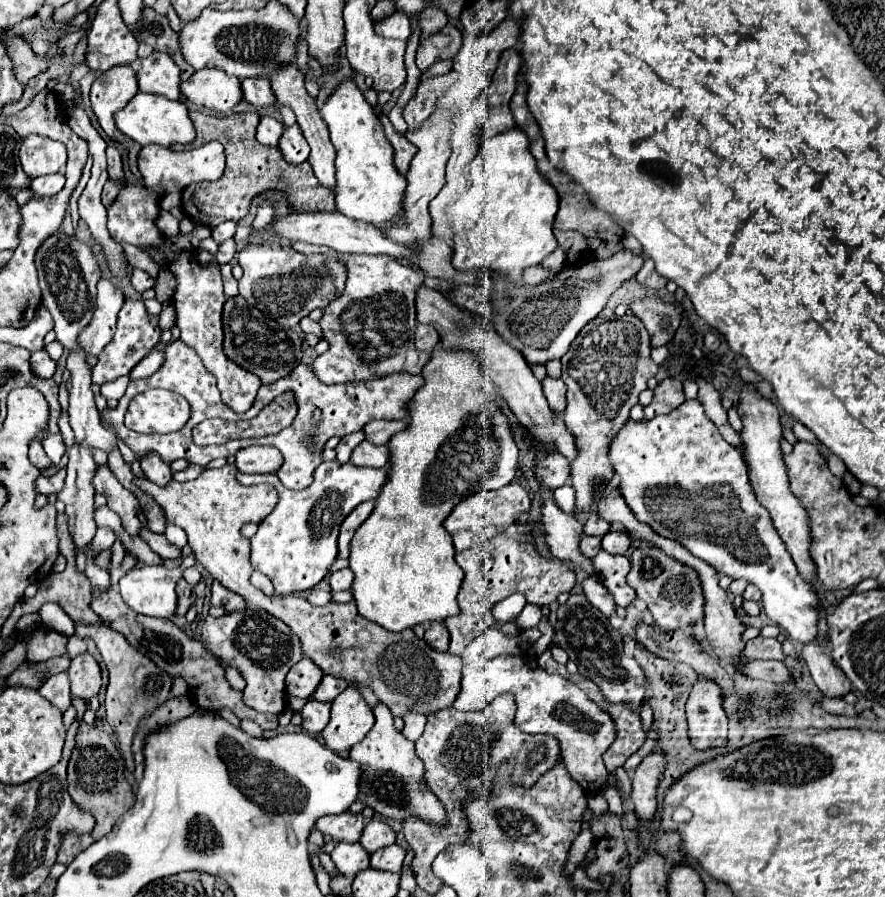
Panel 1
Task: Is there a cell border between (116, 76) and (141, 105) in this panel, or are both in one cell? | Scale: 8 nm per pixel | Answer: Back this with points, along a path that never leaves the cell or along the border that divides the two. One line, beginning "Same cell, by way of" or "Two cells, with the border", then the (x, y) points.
Two cells, with the border (131, 143), (131, 140), (117, 127), (114, 114), (125, 107), (131, 99), (134, 99), (140, 90)

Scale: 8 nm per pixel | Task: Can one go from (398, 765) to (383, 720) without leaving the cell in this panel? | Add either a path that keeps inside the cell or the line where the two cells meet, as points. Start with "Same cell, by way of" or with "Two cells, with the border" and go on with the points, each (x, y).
Same cell, by way of (386, 743)

